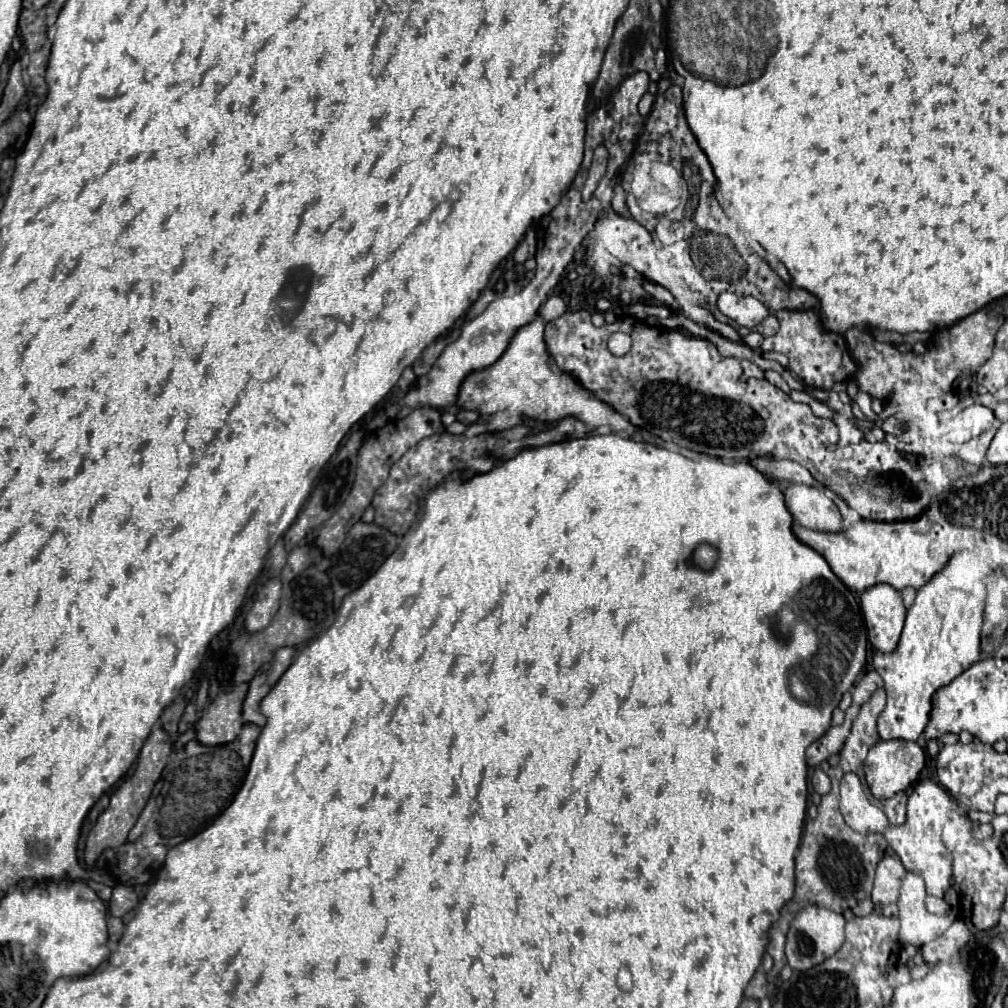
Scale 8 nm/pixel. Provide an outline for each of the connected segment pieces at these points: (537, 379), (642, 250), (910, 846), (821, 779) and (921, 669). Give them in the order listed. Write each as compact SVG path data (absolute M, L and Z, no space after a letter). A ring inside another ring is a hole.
M540 311L534 321L528 323L528 337L522 337L516 333L504 351L504 355L490 367L482 371L474 371L466 377L466 381L460 385L458 391L458 405L462 409L478 411L484 415L494 413L518 413L522 417L532 417L540 421L558 421L566 415L574 415L586 425L610 427L612 431L628 431L634 433L636 429L622 419L610 405L598 401L594 395L590 395L586 389L582 389L570 375L554 373L548 363L548 351L544 345L544 327L546 317Z
M608 213L604 219L600 217L598 221L600 221L600 223L596 223L596 227L594 227L594 237L596 237L618 261L622 261L622 263L634 267L640 275L644 275L644 277L650 279L650 281L656 281L656 283L660 283L660 285L664 285L664 287L668 285L668 289L672 291L672 295L678 293L676 287L670 287L670 283L666 283L666 281L662 279L662 273L660 273L660 269L658 269L658 261L656 261L656 247L654 247L652 235L650 235L640 223L636 223L632 217L624 217L624 215L618 215L618 213Z
M923 779L915 783L912 793L908 795L908 815L906 823L896 827L892 831L892 839L888 841L892 851L898 855L906 871L914 871L918 877L924 879L926 891L934 897L944 897L946 891L950 888L950 877L952 877L952 859L942 843L940 835L944 825L950 821L953 812L962 812L951 795L944 791L938 783L931 779Z
M816 769L810 781L812 781L812 787L818 795L826 795L830 791L830 777L822 769Z
M970 553L954 555L950 559L950 563L946 563L946 567L942 571L938 571L938 575L934 575L934 579L930 579L930 583L926 583L924 587L918 589L916 601L906 613L904 631L902 631L896 651L892 651L890 655L876 653L872 659L874 669L878 671L878 675L882 675L882 681L886 687L886 699L888 699L886 709L878 717L880 739L884 739L884 741L890 741L890 739L918 741L918 737L922 735L922 731L926 729L926 725L930 721L930 713L934 707L934 703L932 703L934 693L940 687L948 685L956 675L960 675L962 671L966 671L972 663L976 663L980 659L980 627L982 627L984 595L986 595L984 577L982 577L980 567L972 561Z

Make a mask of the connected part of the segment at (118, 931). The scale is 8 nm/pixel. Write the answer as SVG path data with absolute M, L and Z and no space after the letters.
M108 917L108 939L112 943L118 943L122 937L122 921L116 917Z

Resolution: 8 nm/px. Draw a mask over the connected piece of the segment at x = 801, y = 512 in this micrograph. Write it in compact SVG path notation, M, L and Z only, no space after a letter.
M790 485L786 491L786 507L792 519L812 531L836 533L842 529L842 519L832 503L818 487Z

